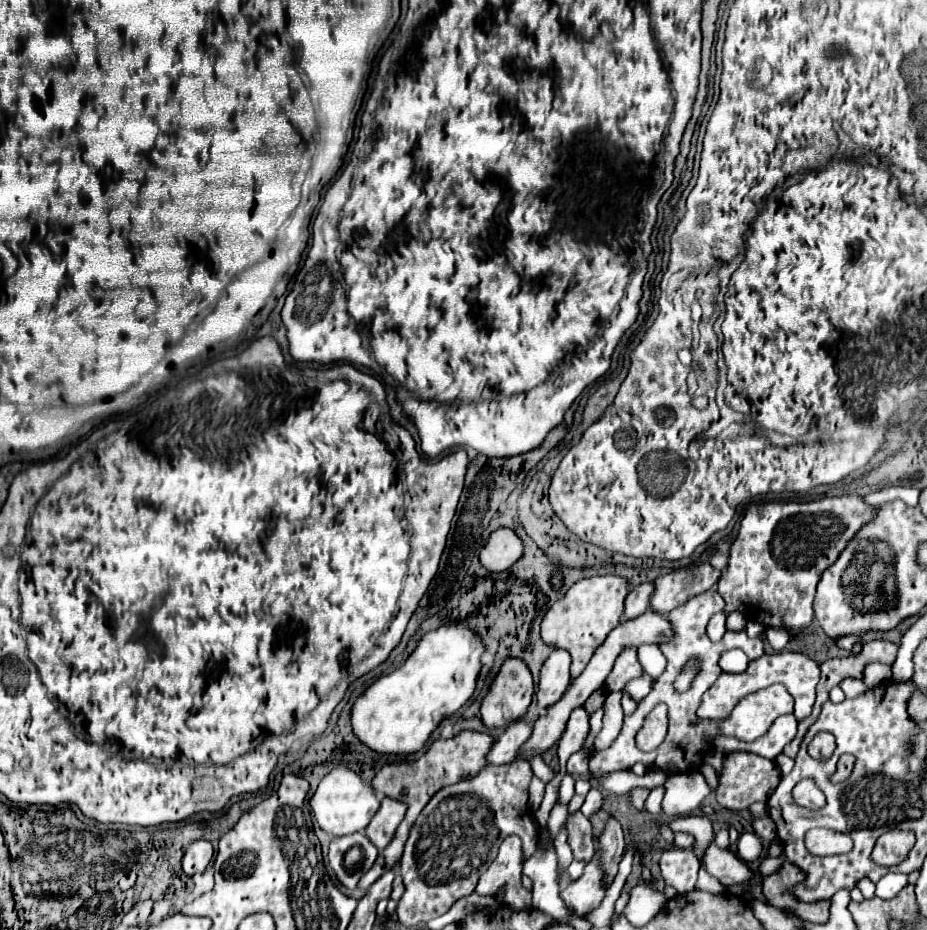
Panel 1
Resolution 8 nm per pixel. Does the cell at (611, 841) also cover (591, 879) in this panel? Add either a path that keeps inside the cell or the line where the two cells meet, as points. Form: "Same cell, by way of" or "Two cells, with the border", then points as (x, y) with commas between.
Two cells, with the border (596, 838), (599, 840), (600, 847), (600, 868), (602, 868), (602, 870), (604, 871), (605, 887), (608, 887)

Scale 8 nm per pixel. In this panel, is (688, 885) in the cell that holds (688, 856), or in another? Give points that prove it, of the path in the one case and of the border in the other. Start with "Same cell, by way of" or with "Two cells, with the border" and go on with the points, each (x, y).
Same cell, by way of (694, 870), (689, 884)

